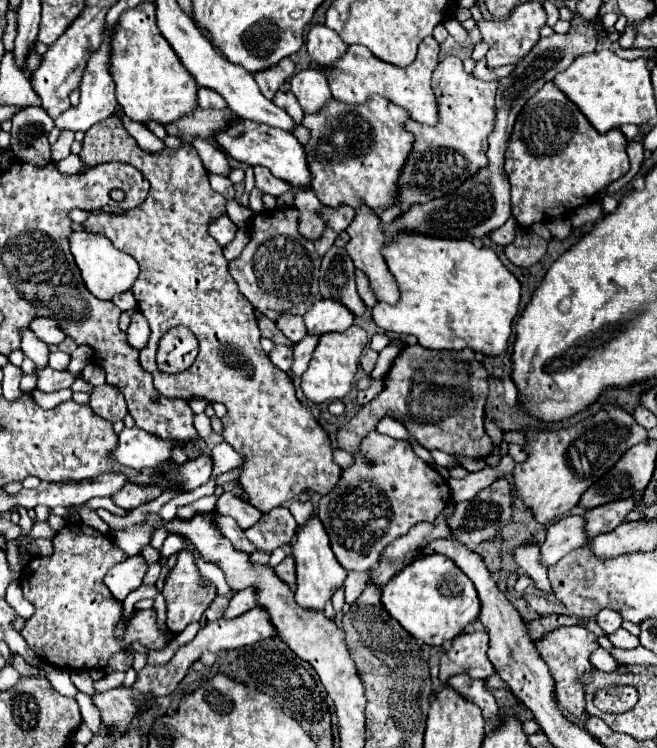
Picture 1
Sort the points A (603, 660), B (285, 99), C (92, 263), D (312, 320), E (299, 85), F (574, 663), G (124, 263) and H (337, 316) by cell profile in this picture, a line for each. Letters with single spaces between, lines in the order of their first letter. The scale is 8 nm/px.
A
B
C G
D H
E
F

